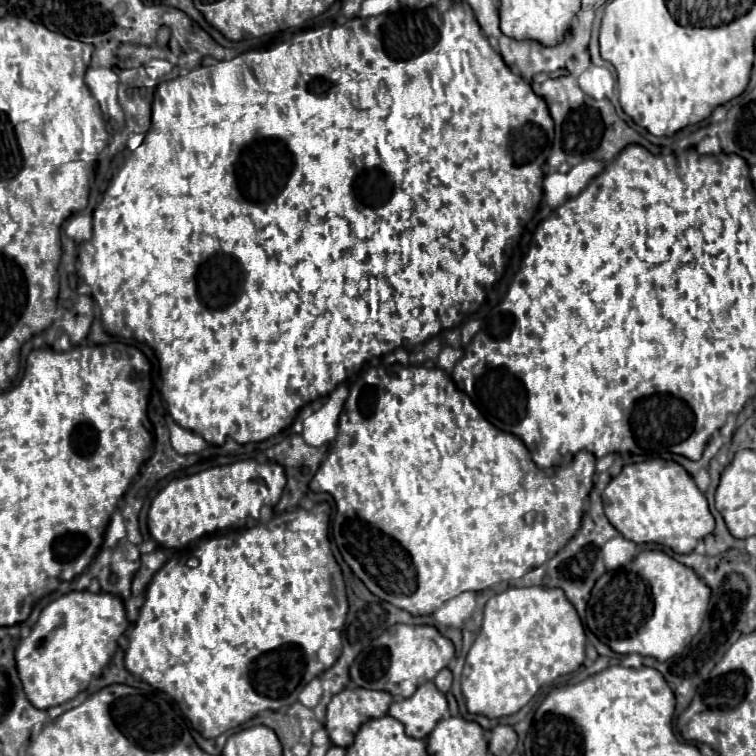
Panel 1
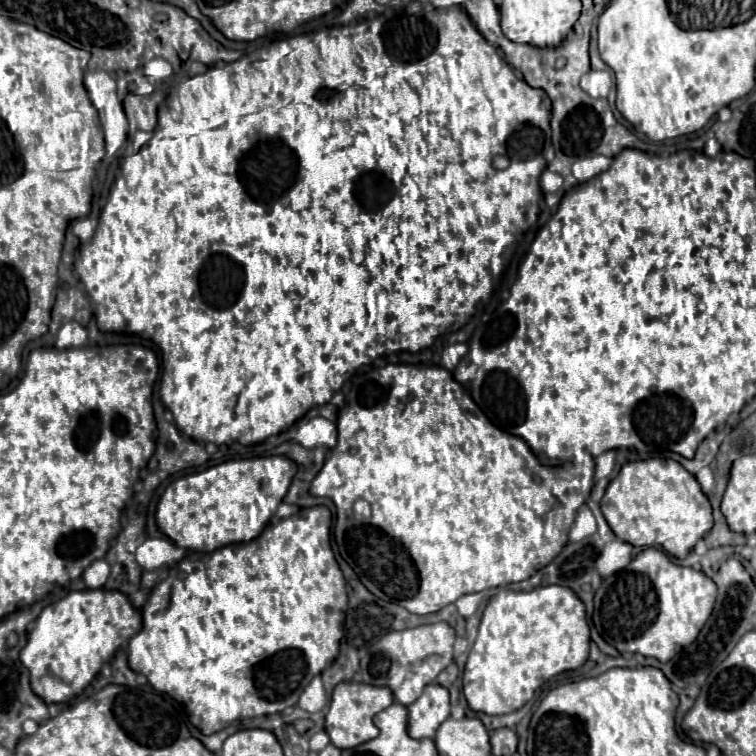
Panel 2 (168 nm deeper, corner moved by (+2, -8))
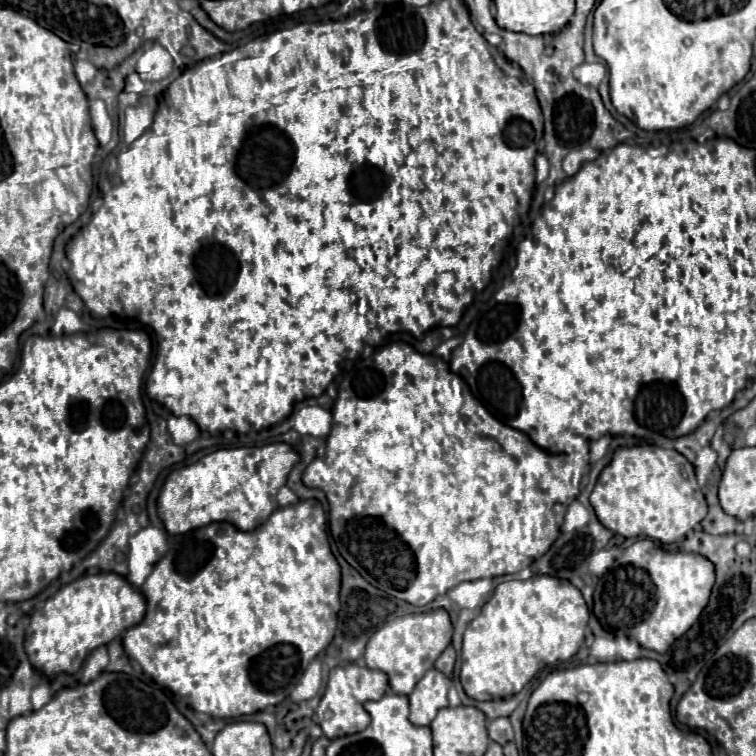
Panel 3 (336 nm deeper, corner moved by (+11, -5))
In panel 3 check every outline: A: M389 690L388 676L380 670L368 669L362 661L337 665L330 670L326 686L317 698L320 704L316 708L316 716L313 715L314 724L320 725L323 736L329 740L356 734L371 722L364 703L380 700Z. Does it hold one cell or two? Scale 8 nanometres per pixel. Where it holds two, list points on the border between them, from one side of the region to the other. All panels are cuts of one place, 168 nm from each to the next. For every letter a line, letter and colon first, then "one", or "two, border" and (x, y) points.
A: one

